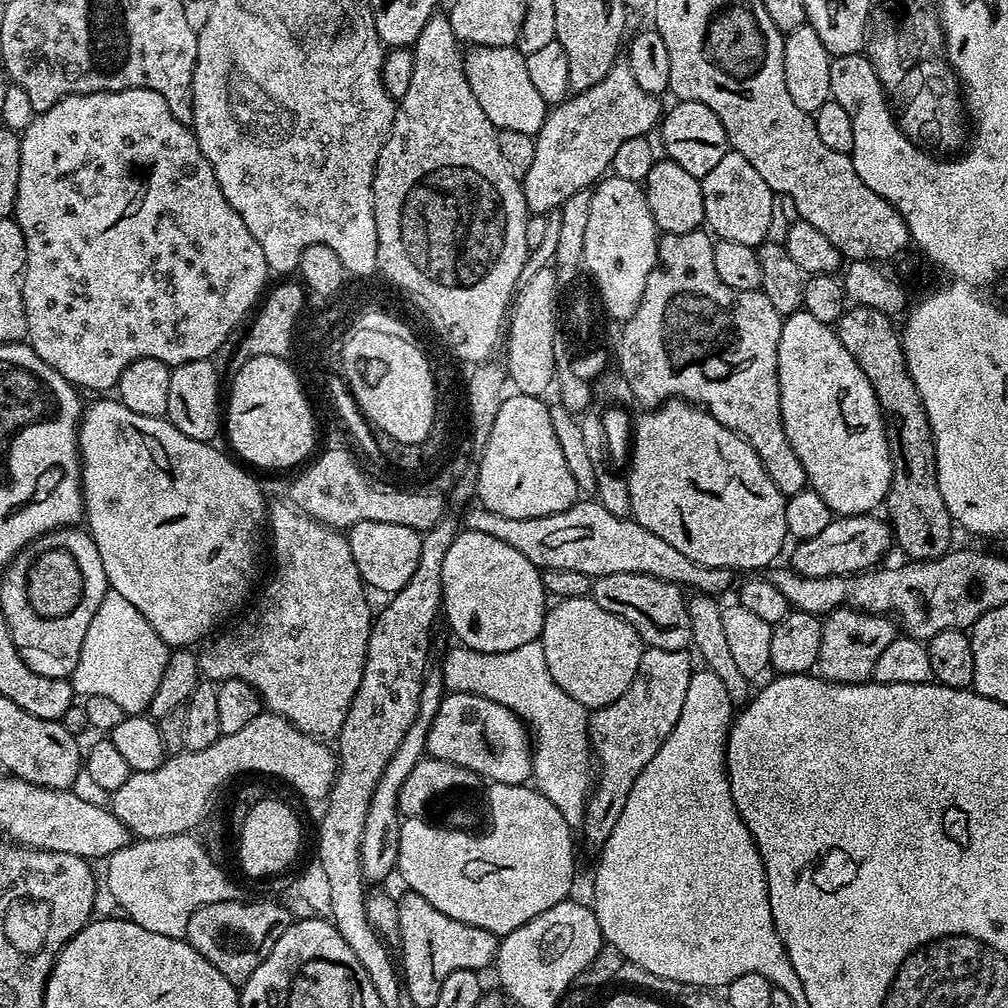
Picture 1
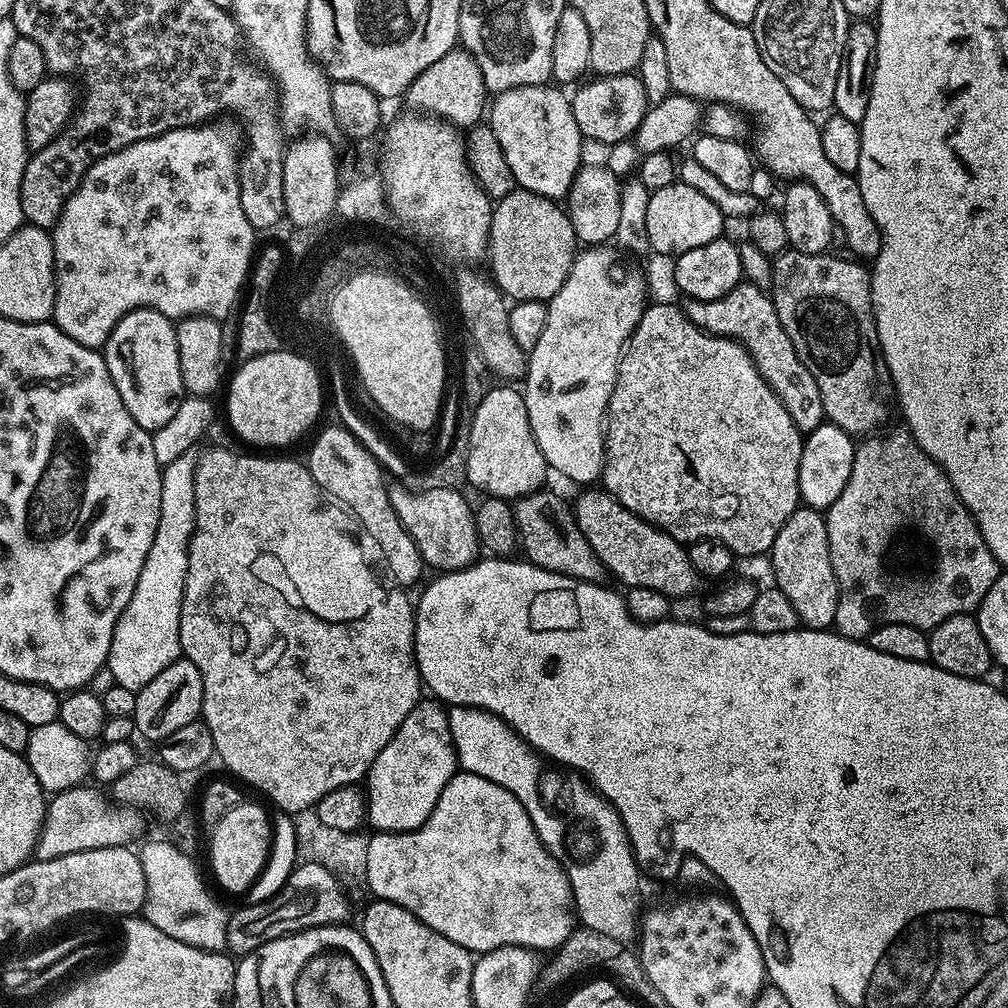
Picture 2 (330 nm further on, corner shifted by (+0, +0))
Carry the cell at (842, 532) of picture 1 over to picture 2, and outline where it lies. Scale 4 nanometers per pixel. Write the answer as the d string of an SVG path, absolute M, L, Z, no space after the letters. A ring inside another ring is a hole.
M584 490L574 500L576 525L582 530L586 542L602 562L609 577L617 576L628 588L649 588L658 590L664 596L692 596L702 584L700 577L690 566L687 547L661 528L646 523L641 516L635 516L626 506L603 490Z

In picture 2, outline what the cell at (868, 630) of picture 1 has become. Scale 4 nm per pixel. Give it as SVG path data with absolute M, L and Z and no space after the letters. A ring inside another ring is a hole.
M884 430L879 434L873 434L861 439L856 444L854 466L850 470L850 482L846 482L846 490L842 490L842 494L838 494L838 502L834 502L834 506L830 506L826 510L830 562L834 566L836 585L840 591L834 628L840 635L848 636L851 640L863 641L873 630L883 624L905 624L931 630L937 628L942 622L946 622L946 618L975 613L976 609L980 607L982 598L986 598L990 586L994 586L994 582L1000 577L1002 571L1002 566L994 558L994 554L990 554L990 546L986 546L970 510L958 498L948 475L916 445L916 440L912 437L911 432L907 430L888 431Z

